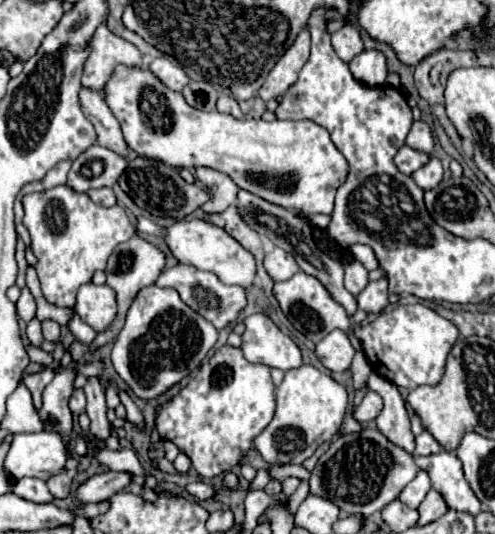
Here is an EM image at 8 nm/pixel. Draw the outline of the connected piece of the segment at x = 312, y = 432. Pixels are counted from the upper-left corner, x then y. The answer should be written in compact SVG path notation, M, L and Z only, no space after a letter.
M302 364L284 374L282 384L276 388L276 404L276 414L254 438L254 448L268 464L302 464L322 442L338 432L348 406L348 392L330 374L320 372L310 364Z

